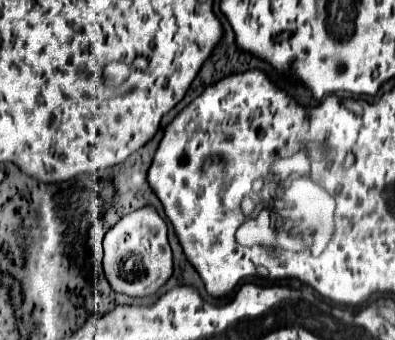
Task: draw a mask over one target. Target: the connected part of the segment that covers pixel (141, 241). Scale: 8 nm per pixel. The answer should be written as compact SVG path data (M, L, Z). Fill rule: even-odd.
M143 207L121 217L117 225L107 231L103 247L105 277L117 293L131 297L149 297L159 287L163 287L173 273L173 255L167 241L167 223L157 215L153 207Z

